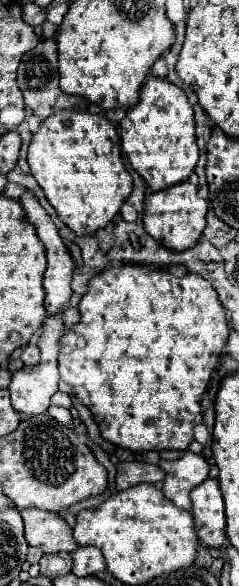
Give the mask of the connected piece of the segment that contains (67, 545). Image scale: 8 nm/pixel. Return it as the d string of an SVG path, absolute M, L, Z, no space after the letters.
M28 508L20 512L26 526L26 540L30 546L42 548L46 554L50 552L72 552L78 544L72 538L72 528L64 518L52 512L42 512L36 508Z

